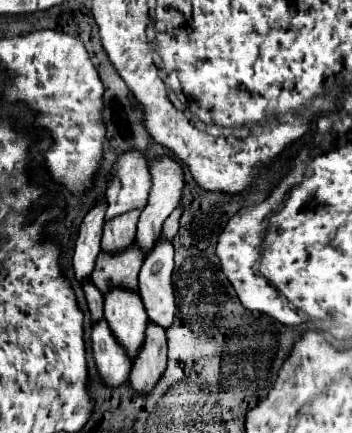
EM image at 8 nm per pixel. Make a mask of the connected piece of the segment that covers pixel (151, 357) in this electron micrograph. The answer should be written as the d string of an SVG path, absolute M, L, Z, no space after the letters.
M148 320L144 344L130 370L130 384L138 394L146 394L158 382L166 368L166 332L162 326Z

